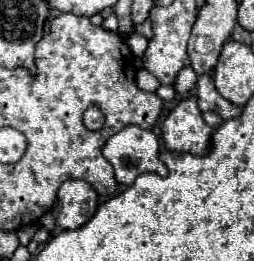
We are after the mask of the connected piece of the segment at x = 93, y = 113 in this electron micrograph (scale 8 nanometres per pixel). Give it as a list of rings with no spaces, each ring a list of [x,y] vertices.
[[[91,105],[83,115],[83,123],[87,129],[101,129],[105,123],[105,115],[97,105]]]

